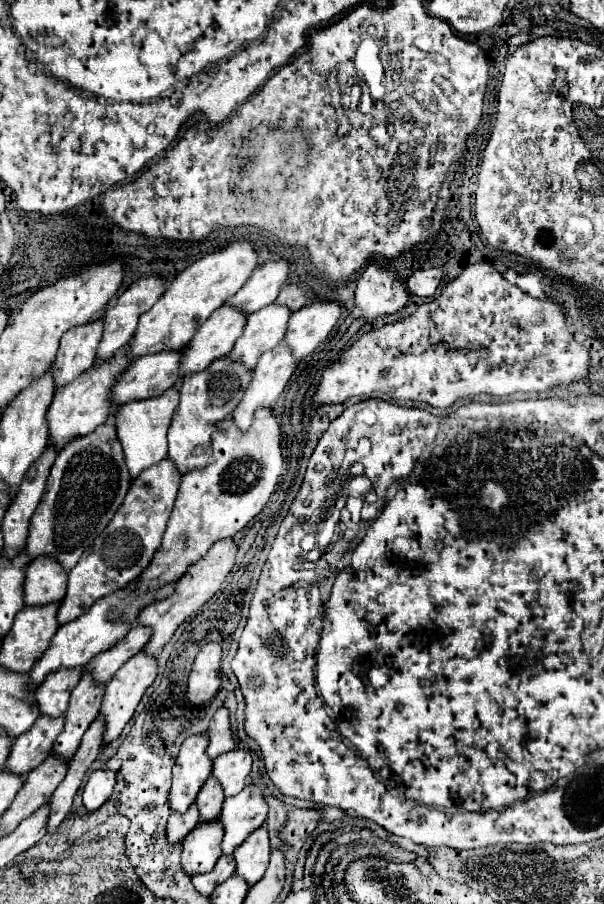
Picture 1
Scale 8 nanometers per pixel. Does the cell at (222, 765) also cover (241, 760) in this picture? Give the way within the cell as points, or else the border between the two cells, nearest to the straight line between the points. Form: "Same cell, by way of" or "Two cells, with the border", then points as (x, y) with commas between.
Same cell, by way of (231, 758)

